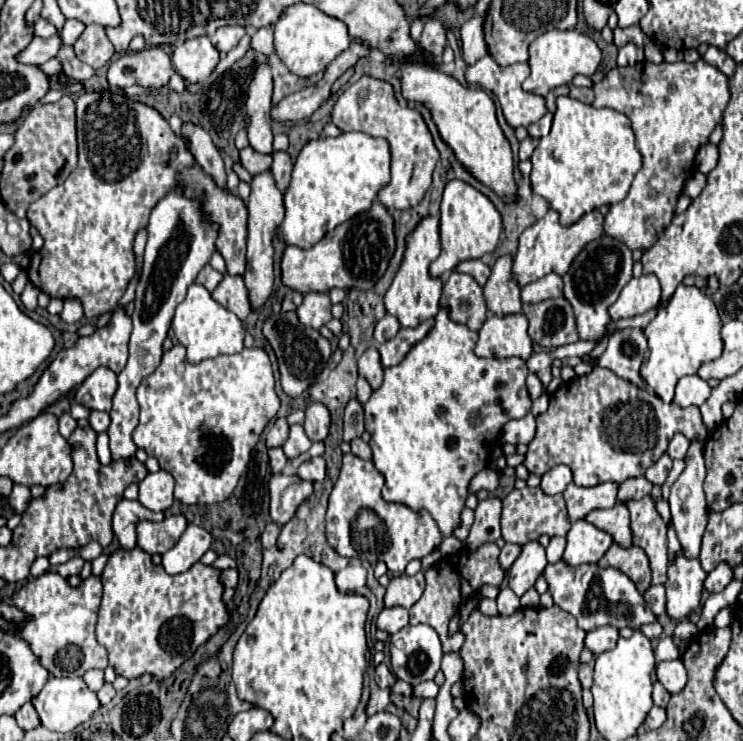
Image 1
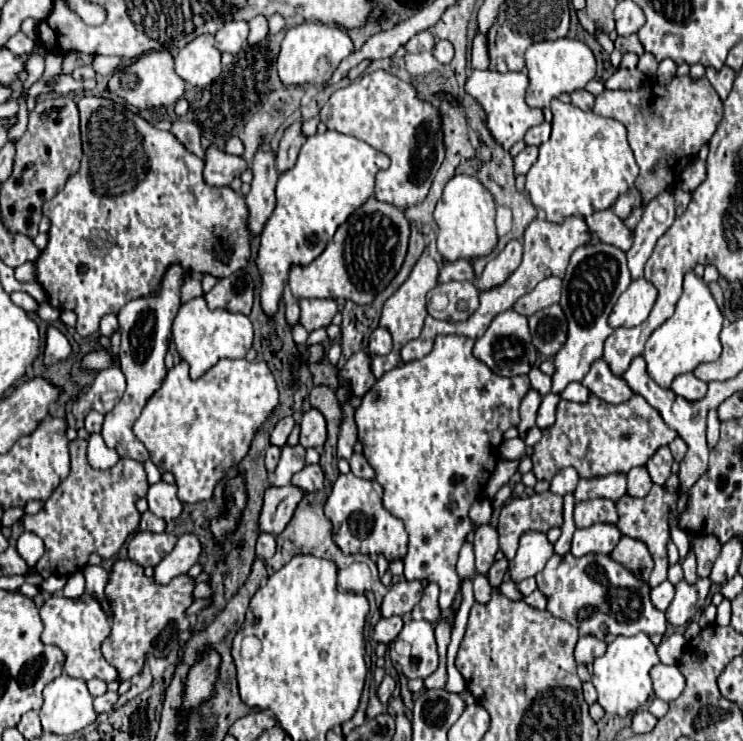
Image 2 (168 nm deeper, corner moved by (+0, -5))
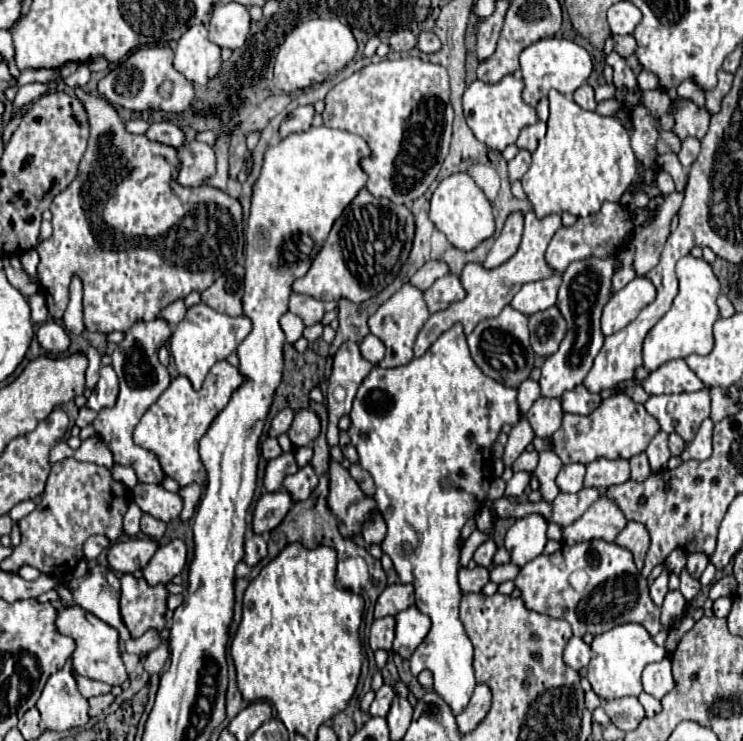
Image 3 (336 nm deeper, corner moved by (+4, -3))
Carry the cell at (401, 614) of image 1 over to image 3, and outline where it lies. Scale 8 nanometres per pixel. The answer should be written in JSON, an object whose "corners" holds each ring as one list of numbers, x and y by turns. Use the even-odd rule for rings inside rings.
{"corners":[[385,616,373,622,371,634,369,634,369,646,373,652,375,650,391,652,393,638,395,638,395,618,393,616]]}

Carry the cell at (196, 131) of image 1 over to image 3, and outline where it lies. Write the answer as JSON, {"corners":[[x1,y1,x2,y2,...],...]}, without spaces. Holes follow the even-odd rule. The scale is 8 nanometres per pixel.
{"corners":[[155,122,155,124,151,124,147,128,145,136,149,140,153,140,153,142,161,142,161,144,173,146,173,148,177,148,177,146,181,146,185,142,181,130,171,122]]}

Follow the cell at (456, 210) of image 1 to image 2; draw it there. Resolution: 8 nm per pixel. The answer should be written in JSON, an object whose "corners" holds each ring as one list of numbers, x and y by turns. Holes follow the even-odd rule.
{"corners":[[457,174,443,190,443,198,437,202,433,218,439,226,437,250,443,260,475,260,491,254,497,244,495,232,495,202,489,190,473,176]]}

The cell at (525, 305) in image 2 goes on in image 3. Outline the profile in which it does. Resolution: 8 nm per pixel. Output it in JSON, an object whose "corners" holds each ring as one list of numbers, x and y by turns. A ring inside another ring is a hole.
{"corners":[[553,274,551,278,545,278,545,280,529,282,515,294,515,298,511,300,511,306,527,316,547,310,549,306,555,306,559,286,561,286,559,274]]}

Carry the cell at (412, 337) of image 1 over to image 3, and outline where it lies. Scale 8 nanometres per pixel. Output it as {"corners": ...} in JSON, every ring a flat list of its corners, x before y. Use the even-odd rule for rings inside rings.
{"corners":[[529,210,529,212,525,214,525,232,523,232,521,246,519,246,519,250,517,250,507,262,503,262,501,266,491,268,491,270,485,268,483,264,467,262,467,264,463,266,461,276,459,276,461,282,463,282,463,288,465,288,467,296,465,296,461,302,453,302,449,308,431,314,431,318,425,322,425,326,421,328,419,336,417,336,417,342,415,342,415,356,423,356,425,350,427,350,447,328,451,328,455,322,461,322,465,334,471,334,473,328,475,328,481,320,485,320,485,318,495,318,495,316,511,302,511,298,517,294,517,290,521,290,523,284,553,276,553,270,551,270,551,268,547,266,547,262,545,262,545,250,547,250,547,244,549,244,551,238,553,238,553,234,555,234,559,228,561,228,561,216,559,216,559,214,549,214,549,216,545,216,545,218,539,220,539,218,533,214,533,210]]}

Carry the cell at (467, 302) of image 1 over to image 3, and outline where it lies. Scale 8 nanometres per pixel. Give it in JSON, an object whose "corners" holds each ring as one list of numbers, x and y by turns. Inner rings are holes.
{"corners":[[445,274,441,276,427,292,425,292,425,302,429,306,429,312,435,314,439,310,445,310,449,304,459,302,465,298,465,290,459,282,457,276]]}

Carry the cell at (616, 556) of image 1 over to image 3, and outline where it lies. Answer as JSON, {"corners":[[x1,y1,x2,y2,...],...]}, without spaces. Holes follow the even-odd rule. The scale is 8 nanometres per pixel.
{"corners":[[627,522,627,526,619,532,617,540,619,546,627,548,635,556,635,564,641,570,645,554,649,550,649,532,641,522]]}

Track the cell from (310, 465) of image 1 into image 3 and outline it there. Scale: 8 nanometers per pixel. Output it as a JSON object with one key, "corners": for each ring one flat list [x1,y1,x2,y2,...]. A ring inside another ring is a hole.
{"corners":[[309,464,299,468,297,474,287,476,283,480,283,488,291,494,293,502,301,502,301,500,309,498,309,494,313,492,315,486,317,486,317,474,315,474,315,470]]}

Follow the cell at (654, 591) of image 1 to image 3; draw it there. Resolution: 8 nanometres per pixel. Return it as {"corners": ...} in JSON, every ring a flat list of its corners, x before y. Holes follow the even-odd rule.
{"corners":[[663,568,663,572,655,578,655,582,651,584,651,598,653,598,653,602,657,604,657,606,661,606,663,604,663,598,665,598,665,594,669,592,667,590,667,582,669,582,669,570,667,568]]}

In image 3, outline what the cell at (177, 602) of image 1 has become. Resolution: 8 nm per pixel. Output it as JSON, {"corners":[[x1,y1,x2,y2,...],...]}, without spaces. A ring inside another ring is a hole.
{"corners":[[131,574,121,576,121,614,133,638,145,634,149,628,157,628,157,630,165,628,165,610,167,610,165,600,167,600,167,588,163,584,149,586,143,578,137,580]]}

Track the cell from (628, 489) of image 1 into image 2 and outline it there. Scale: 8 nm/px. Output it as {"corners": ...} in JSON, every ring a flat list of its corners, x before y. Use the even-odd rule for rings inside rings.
{"corners":[[641,466,641,468,633,468,629,474,627,474,627,494,629,496,647,496,649,490,651,490,653,482,647,474,647,470]]}

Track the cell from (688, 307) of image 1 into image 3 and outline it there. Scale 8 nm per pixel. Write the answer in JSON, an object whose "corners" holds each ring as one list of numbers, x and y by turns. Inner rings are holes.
{"corners":[[687,254,677,262,677,278,679,278,679,294,673,300,669,312,649,330,643,342,643,366,653,372,661,364,677,358,687,358,689,354,709,354,713,350,713,324,719,318,719,308,715,304,721,284,703,258,695,258]]}

